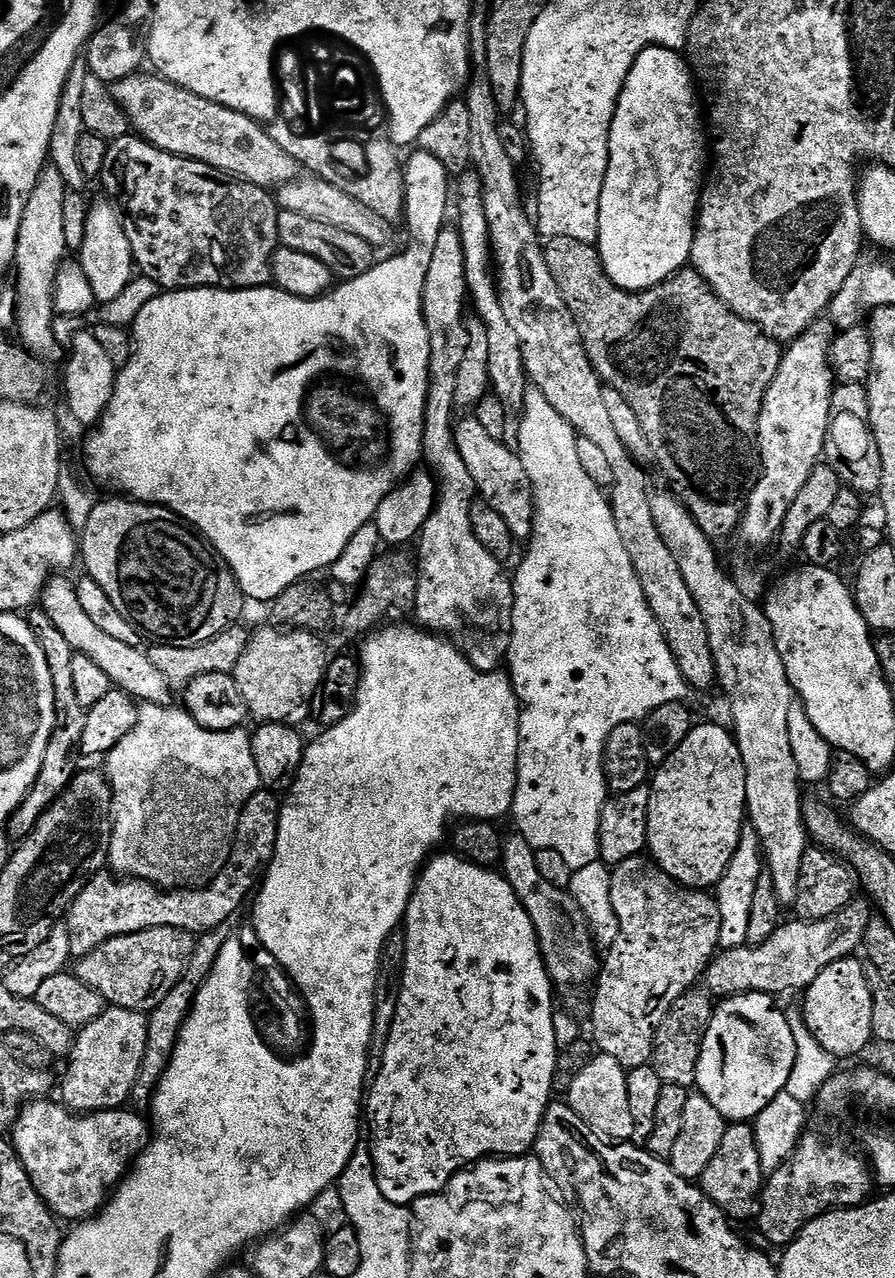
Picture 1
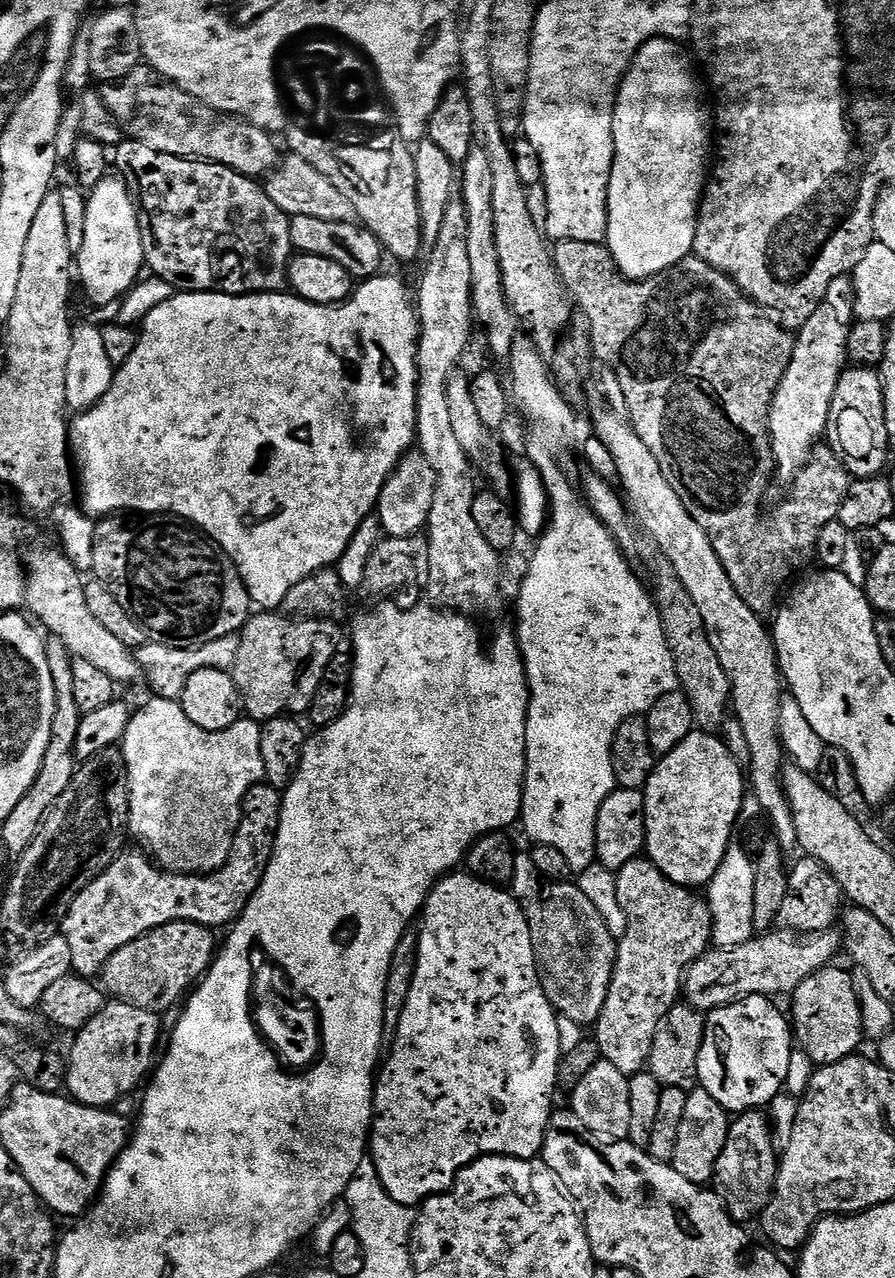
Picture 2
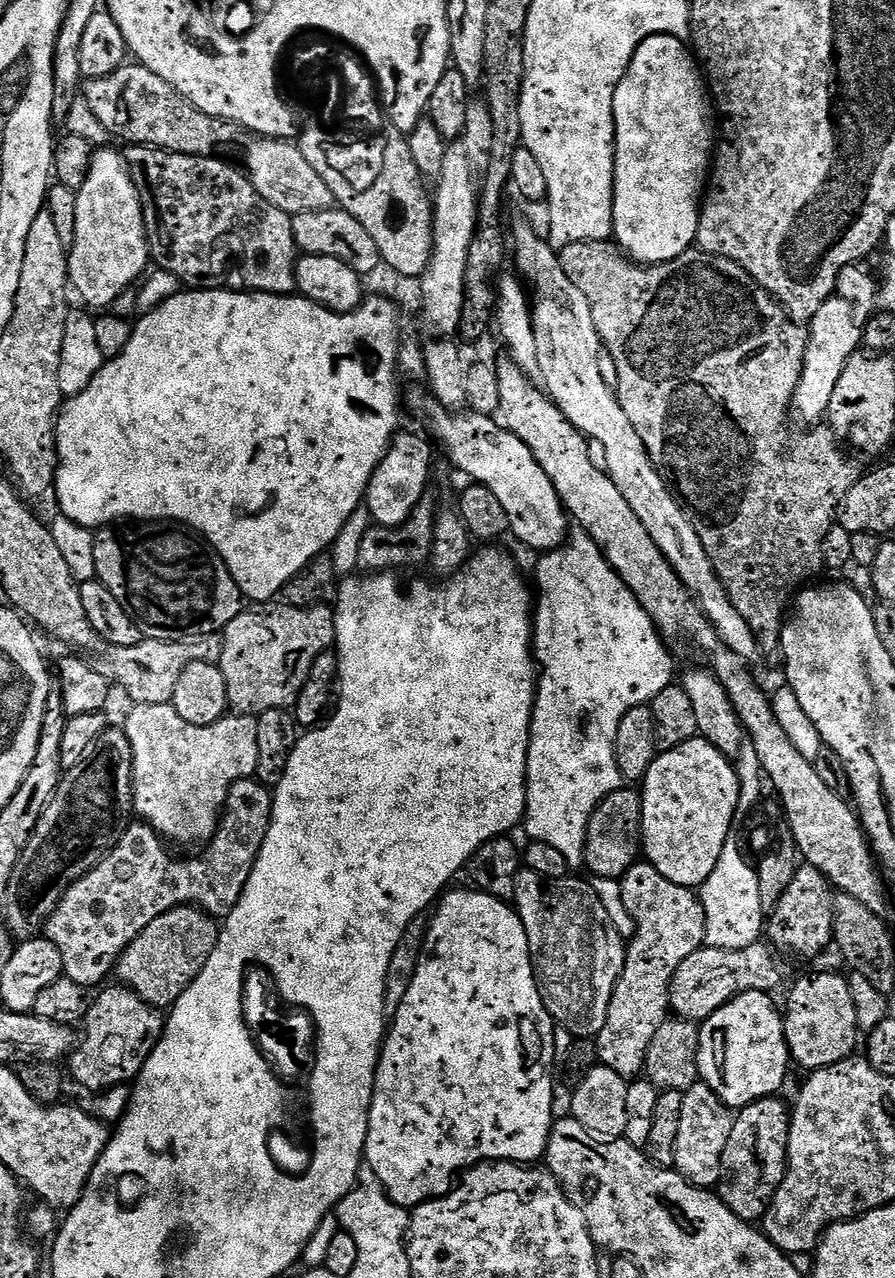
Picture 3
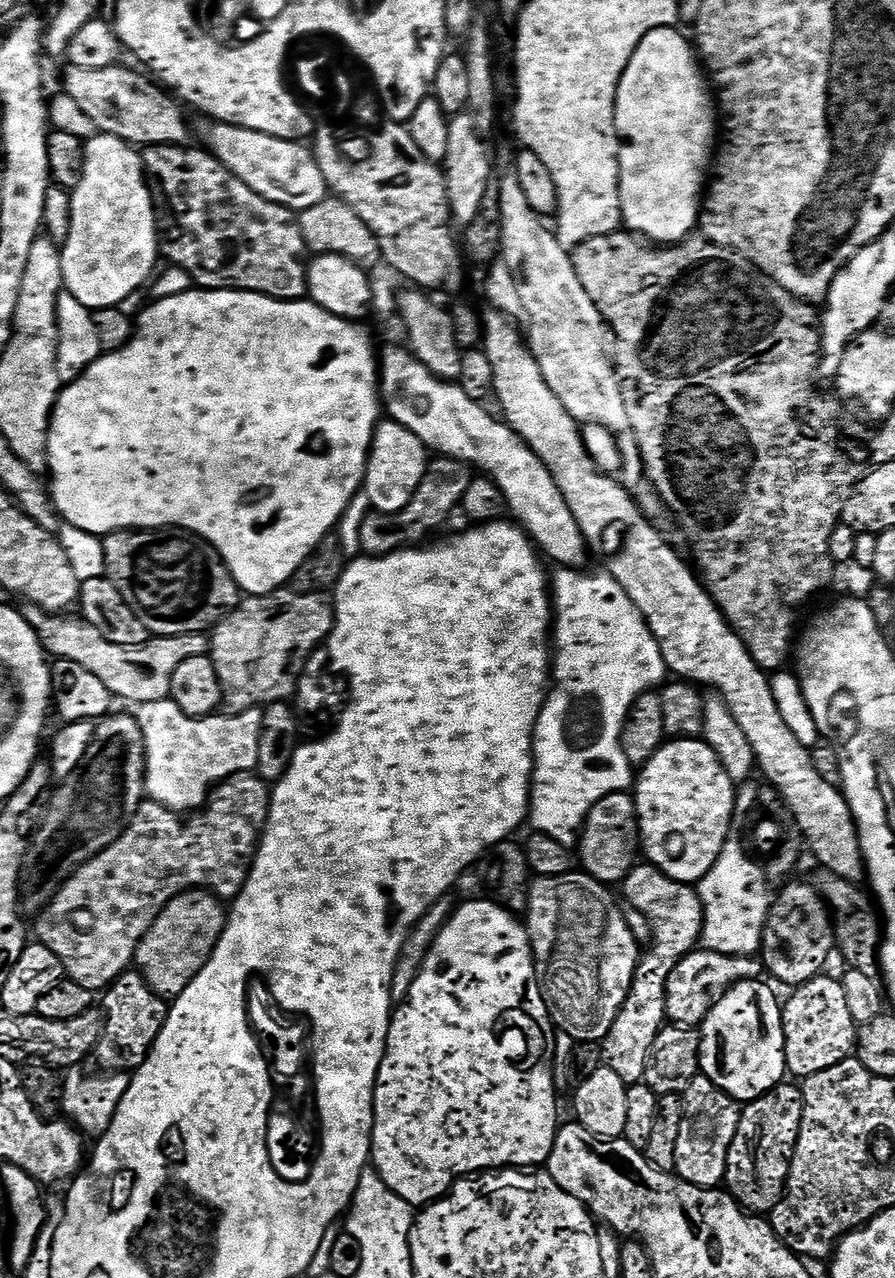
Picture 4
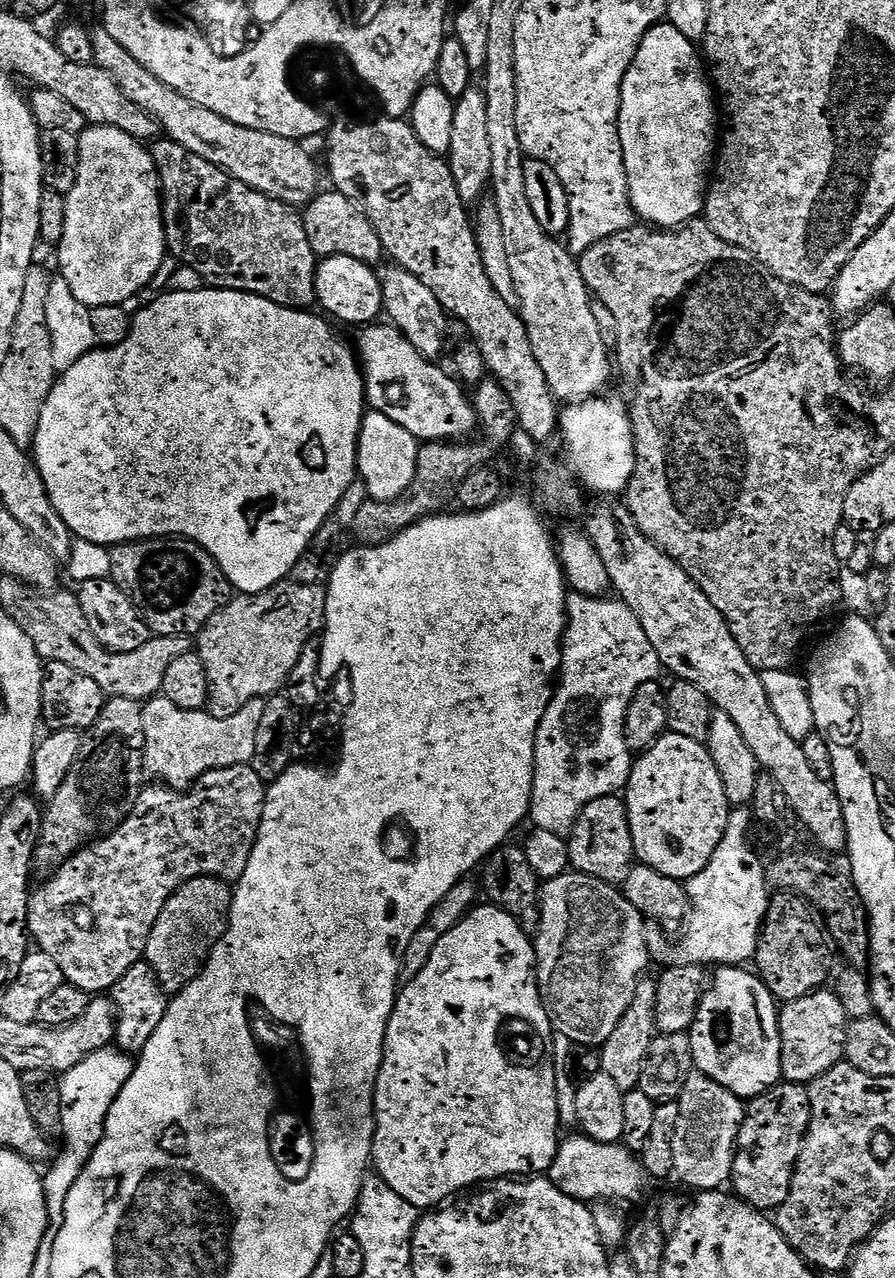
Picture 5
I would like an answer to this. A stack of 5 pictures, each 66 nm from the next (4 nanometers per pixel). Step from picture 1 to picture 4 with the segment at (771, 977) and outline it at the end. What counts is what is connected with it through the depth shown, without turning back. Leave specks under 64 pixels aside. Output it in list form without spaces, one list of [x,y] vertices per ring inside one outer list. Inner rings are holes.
[[[693,950],[680,959],[678,966],[674,966],[674,970],[670,970],[670,978],[666,982],[666,1010],[664,1011],[664,1015],[673,1025],[685,1030],[695,1029],[697,1026],[703,1024],[708,1016],[708,1011],[711,1010],[733,986],[743,980],[757,979],[757,977],[761,975],[760,972],[762,972],[762,964],[755,955],[727,956],[722,953]]]

